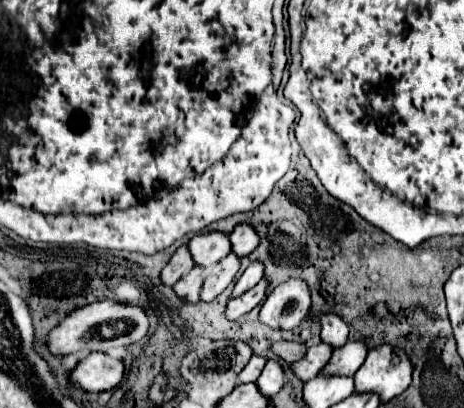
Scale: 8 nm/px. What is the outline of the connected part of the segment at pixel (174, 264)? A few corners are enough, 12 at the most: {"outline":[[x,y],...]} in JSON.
{"outline":[[187,246],[177,248],[161,270],[161,282],[173,286],[195,266]]}

